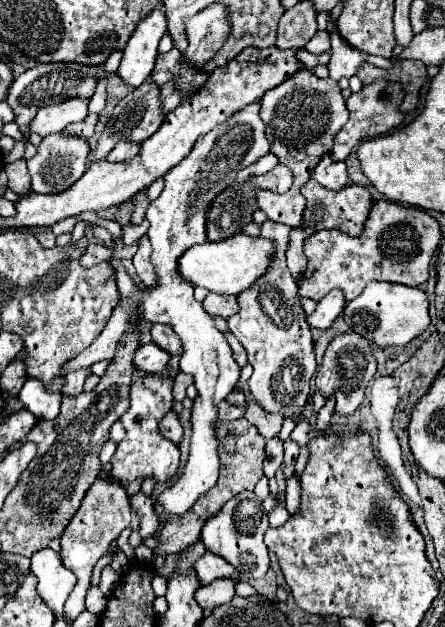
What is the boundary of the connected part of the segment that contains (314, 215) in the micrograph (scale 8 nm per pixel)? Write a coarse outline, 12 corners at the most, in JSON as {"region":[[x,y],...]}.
{"region":[[309,179],[303,227],[363,231],[371,193],[361,185],[329,191]]}

